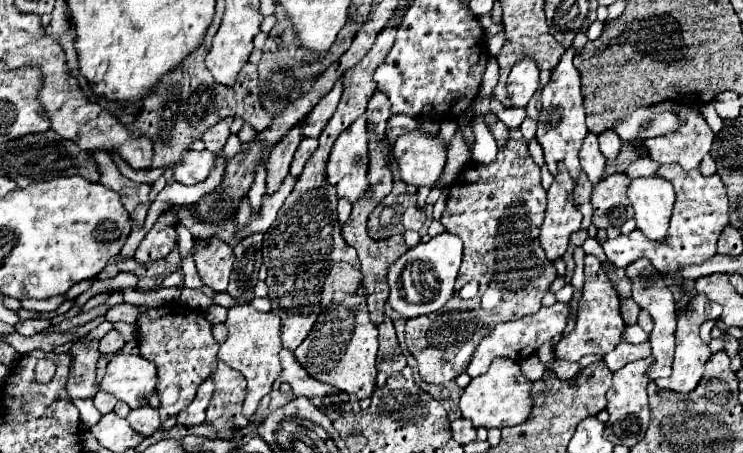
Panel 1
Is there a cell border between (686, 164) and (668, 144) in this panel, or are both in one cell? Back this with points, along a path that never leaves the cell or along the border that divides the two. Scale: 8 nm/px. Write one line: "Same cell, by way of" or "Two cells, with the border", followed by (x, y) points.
Same cell, by way of (680, 151)

